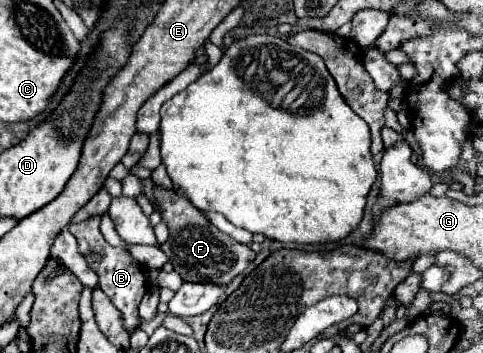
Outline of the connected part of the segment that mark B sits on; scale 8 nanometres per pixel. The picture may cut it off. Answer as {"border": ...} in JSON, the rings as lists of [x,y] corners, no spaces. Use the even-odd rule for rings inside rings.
{"border":[[[91,217],[91,219],[81,221],[77,225],[69,225],[69,231],[75,235],[75,239],[79,243],[79,253],[85,257],[87,265],[99,275],[101,291],[123,313],[123,329],[127,329],[127,333],[131,335],[141,323],[137,307],[139,307],[143,295],[147,293],[147,277],[143,273],[143,265],[139,261],[135,261],[127,249],[111,247],[103,239],[103,235],[99,231],[99,217]]]}

